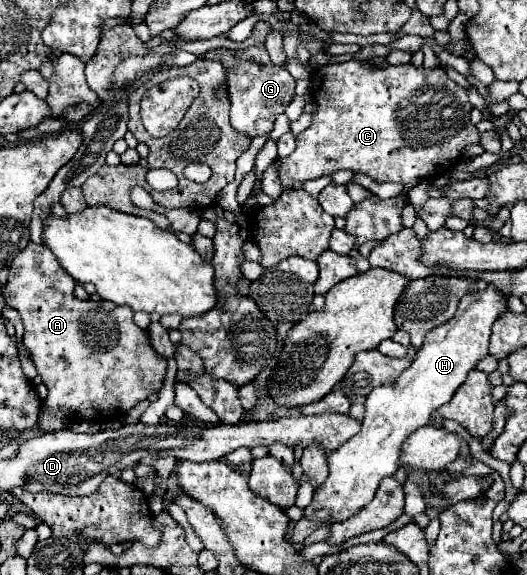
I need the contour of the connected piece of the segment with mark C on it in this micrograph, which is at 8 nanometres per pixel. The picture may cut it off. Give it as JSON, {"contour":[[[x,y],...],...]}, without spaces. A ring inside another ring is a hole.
{"contour":[[[346,61],[346,63],[330,63],[324,67],[318,67],[312,71],[310,75],[310,95],[314,97],[318,109],[316,113],[312,113],[312,125],[296,135],[296,149],[292,155],[280,159],[280,181],[282,187],[292,187],[294,181],[308,181],[308,179],[316,179],[322,175],[334,175],[340,169],[350,169],[350,171],[358,171],[364,173],[368,177],[372,177],[374,181],[394,181],[394,183],[404,183],[406,187],[414,187],[420,179],[434,179],[434,167],[442,167],[442,165],[456,165],[462,157],[464,147],[478,143],[478,129],[476,125],[470,123],[470,111],[472,105],[468,103],[468,93],[464,87],[456,85],[442,67],[434,67],[434,69],[424,69],[424,67],[414,67],[412,63],[408,65],[388,65],[384,69],[380,67],[368,67],[362,61]]]}

